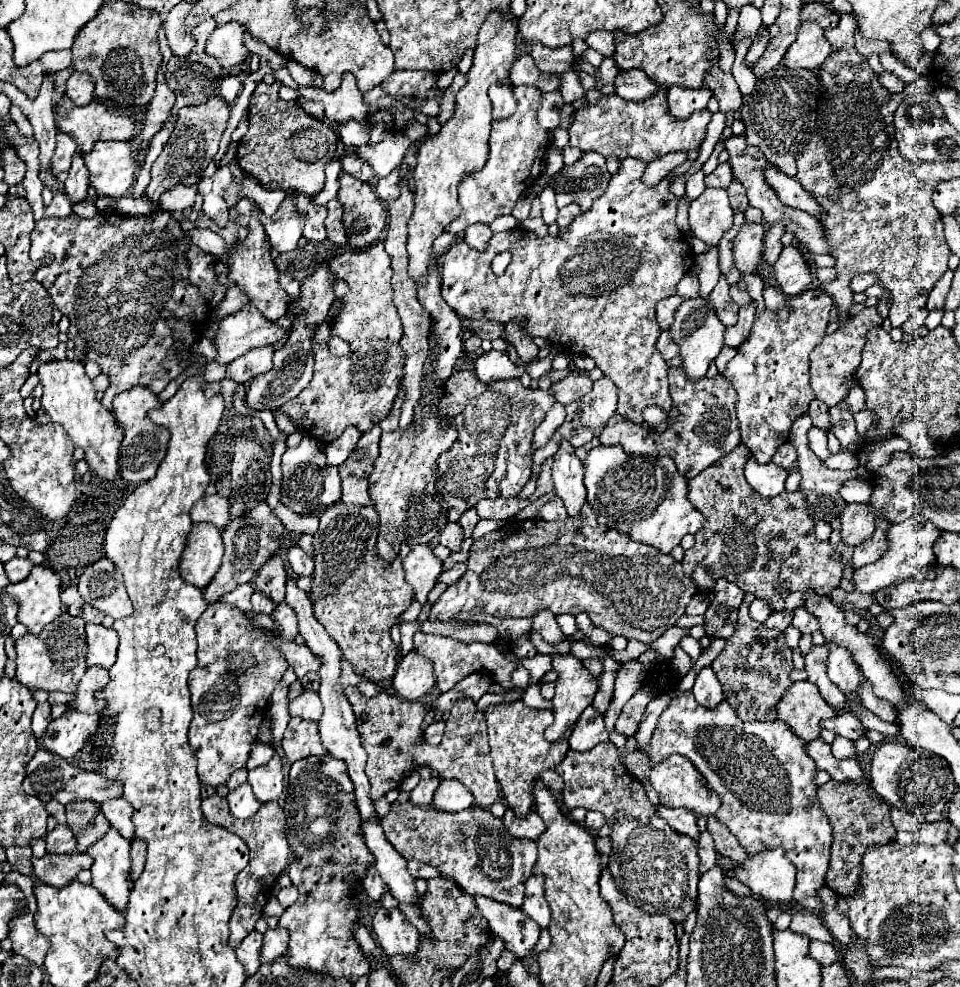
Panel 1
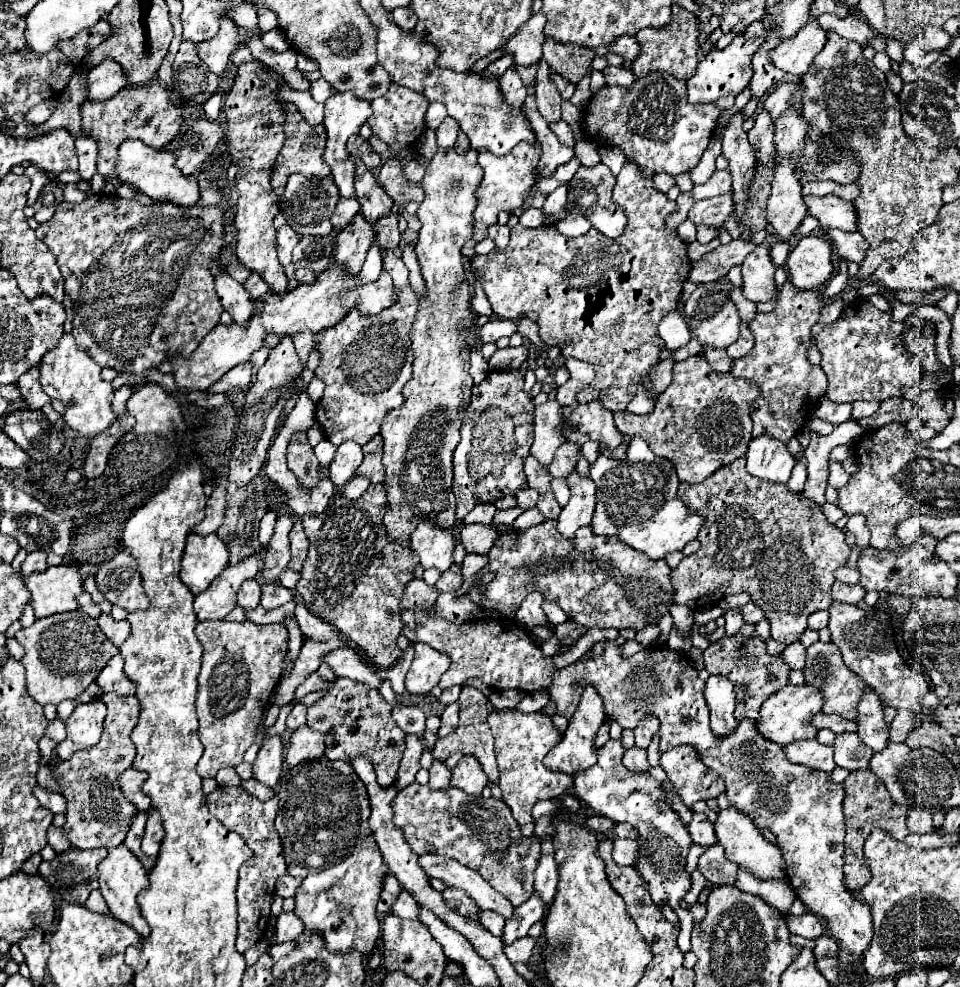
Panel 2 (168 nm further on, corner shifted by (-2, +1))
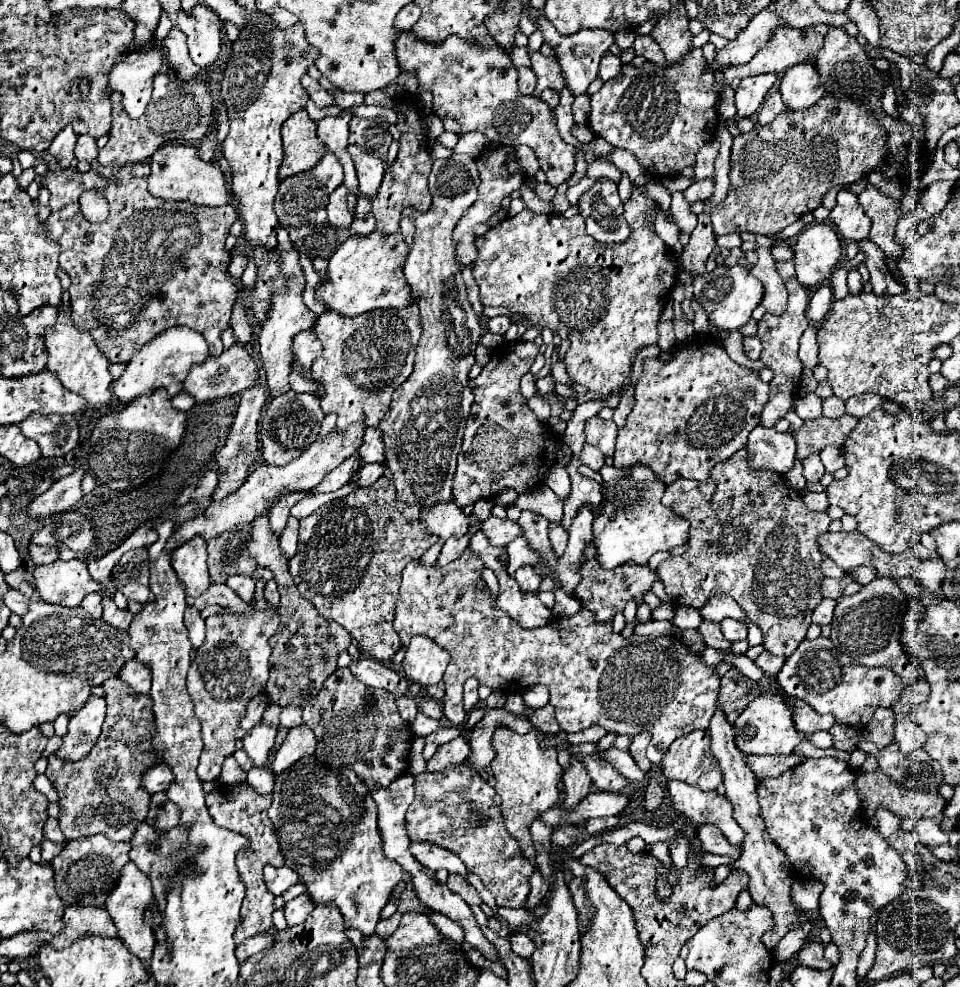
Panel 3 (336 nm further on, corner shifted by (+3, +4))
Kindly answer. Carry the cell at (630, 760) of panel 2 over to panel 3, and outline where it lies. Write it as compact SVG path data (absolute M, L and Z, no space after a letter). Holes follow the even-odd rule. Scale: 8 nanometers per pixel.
M615 747L607 749L607 753L601 753L601 759L605 759L617 773L627 777L629 781L645 781L645 773L633 763L633 757L629 751L619 751Z

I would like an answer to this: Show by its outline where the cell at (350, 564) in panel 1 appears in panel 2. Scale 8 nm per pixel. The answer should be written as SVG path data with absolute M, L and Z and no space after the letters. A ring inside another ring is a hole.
M382 484L370 486L358 500L334 496L320 516L304 516L302 526L310 540L308 558L296 586L306 608L336 626L352 640L368 660L380 668L392 668L400 658L396 638L402 632L400 594L414 578L418 558L408 540L388 540L382 518L388 500Z

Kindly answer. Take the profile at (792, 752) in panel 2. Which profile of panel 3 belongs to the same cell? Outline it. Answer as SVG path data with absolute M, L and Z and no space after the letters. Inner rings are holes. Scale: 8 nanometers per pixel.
M795 753L791 755L781 755L781 757L771 757L771 755L745 755L747 767L755 773L757 779L771 779L779 777L783 771L799 765L803 759L797 757Z

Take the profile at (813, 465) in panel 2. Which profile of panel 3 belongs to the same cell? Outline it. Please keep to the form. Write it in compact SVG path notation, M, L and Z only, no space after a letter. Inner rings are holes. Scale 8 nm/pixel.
M817 453L811 455L811 457L807 457L807 459L803 459L801 465L803 465L803 477L805 477L807 481L819 481L821 475L825 473L823 463L821 463L821 459L819 459Z

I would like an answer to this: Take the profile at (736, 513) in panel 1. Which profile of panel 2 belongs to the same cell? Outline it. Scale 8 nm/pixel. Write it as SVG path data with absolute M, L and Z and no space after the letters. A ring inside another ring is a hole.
M746 458L722 466L700 484L680 484L678 498L694 512L704 516L704 526L698 534L700 548L692 556L686 556L678 568L672 570L672 584L676 588L674 602L686 604L692 610L704 608L702 598L720 602L730 594L748 592L752 602L760 606L770 622L770 634L774 640L792 644L800 640L806 630L806 620L816 610L828 610L832 604L830 586L834 584L836 568L844 566L850 548L844 542L844 532L826 522L822 506L806 498L802 492L790 492L784 484L764 482L752 478L746 472Z

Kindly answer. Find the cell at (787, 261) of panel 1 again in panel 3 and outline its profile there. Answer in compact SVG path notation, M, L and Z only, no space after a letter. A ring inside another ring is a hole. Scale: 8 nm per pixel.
M827 223L809 225L797 237L795 271L803 287L819 285L829 279L841 257L841 239Z

